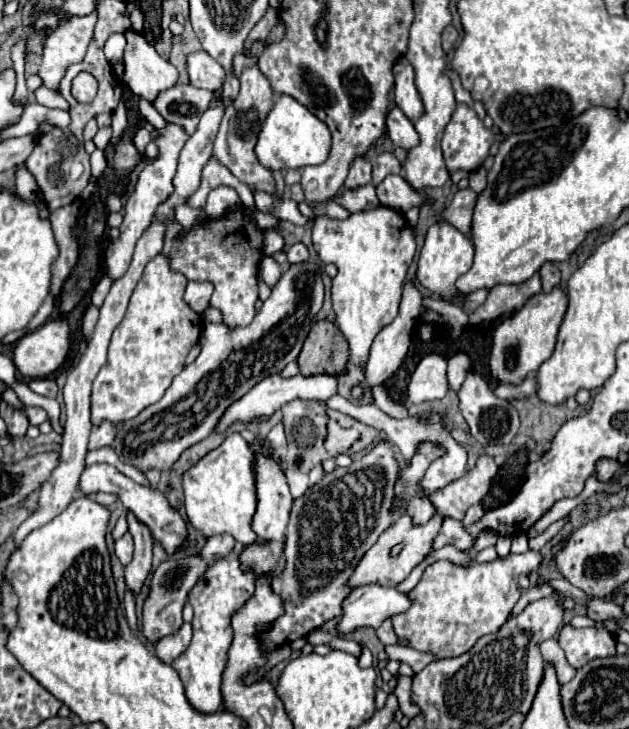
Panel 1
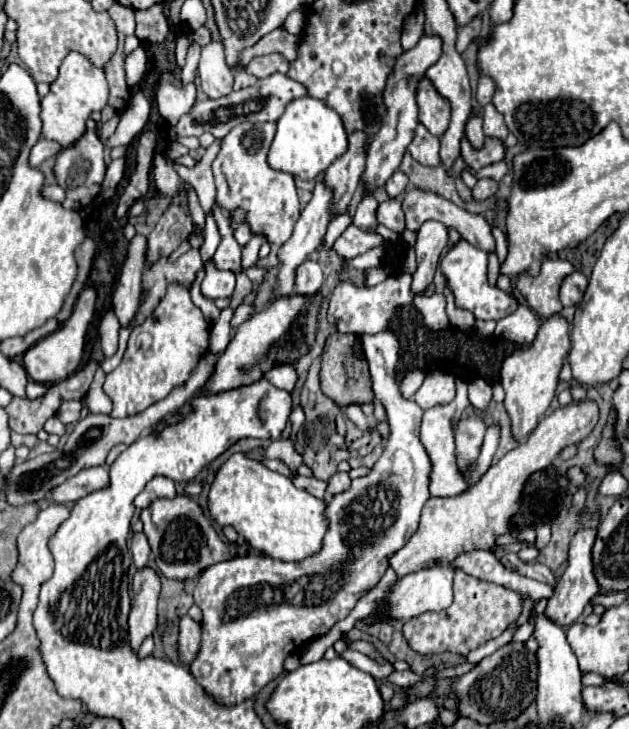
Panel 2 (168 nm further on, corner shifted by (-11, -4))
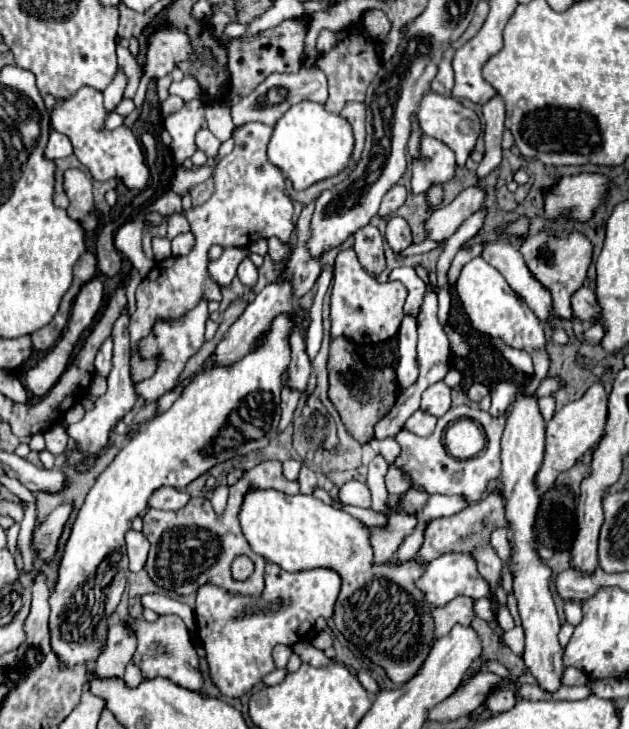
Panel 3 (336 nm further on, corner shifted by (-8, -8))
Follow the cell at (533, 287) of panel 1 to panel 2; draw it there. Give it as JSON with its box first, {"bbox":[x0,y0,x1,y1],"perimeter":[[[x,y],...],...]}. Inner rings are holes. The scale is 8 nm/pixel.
{"bbox":[516,258,576,318],"perimeter":[[[544,258],[538,276],[534,278],[534,276],[530,276],[530,274],[524,272],[516,286],[524,294],[524,298],[528,300],[528,304],[540,316],[550,318],[550,316],[562,312],[558,290],[560,290],[560,284],[562,284],[564,276],[568,276],[572,272],[576,272],[576,266],[572,262]]]}

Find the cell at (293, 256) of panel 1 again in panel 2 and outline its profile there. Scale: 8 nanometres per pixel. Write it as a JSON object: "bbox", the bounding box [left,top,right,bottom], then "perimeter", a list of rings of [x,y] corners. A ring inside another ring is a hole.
{"bbox":[296,260,324,296],"perimeter":[[[306,260],[296,270],[296,294],[300,294],[300,296],[318,294],[322,282],[324,282],[324,274],[314,260]]]}

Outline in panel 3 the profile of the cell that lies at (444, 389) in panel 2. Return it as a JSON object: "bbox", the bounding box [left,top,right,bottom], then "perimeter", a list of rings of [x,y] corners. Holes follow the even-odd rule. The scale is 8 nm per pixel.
{"bbox":[421,382,451,416],"perimeter":[[[445,382],[431,384],[421,398],[421,410],[433,416],[443,416],[451,408],[451,388]]]}

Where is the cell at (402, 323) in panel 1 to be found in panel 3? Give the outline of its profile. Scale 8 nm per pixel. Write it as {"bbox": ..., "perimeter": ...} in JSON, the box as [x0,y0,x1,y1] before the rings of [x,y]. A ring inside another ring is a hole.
{"bbox":[425,186,485,242],"perimeter":[[[473,186],[463,190],[449,206],[435,208],[425,220],[425,236],[429,240],[447,242],[455,234],[455,230],[479,210],[483,198],[485,192],[479,186]]]}

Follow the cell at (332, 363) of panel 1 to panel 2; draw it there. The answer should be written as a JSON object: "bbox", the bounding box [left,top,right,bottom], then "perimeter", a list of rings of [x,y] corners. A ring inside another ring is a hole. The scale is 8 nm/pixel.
{"bbox":[320,332,374,406],"perimeter":[[[334,332],[326,340],[326,346],[324,346],[320,384],[322,384],[322,392],[330,400],[334,400],[338,406],[368,404],[368,402],[374,400],[370,372],[368,372],[368,362],[356,354],[354,346],[356,346],[356,336],[354,334],[340,334],[340,332]]]}

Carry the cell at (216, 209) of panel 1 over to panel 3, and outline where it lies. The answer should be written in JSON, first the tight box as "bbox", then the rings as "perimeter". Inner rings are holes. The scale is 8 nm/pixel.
{"bbox":[237,258,257,286],"perimeter":[[[243,258],[243,262],[237,268],[237,276],[247,286],[253,286],[257,282],[257,266],[251,262],[251,258]]]}

